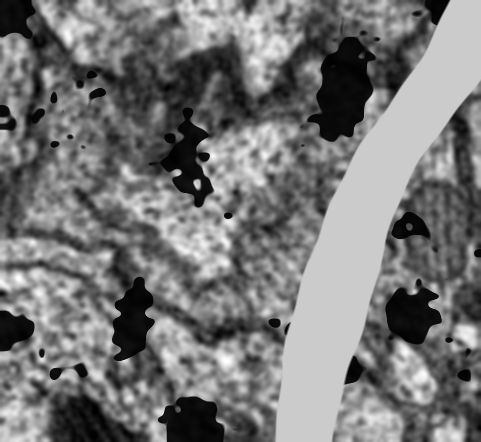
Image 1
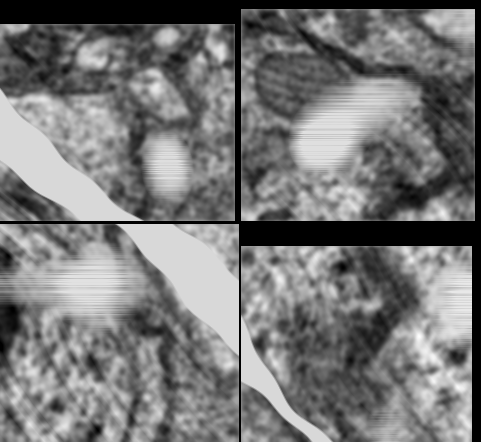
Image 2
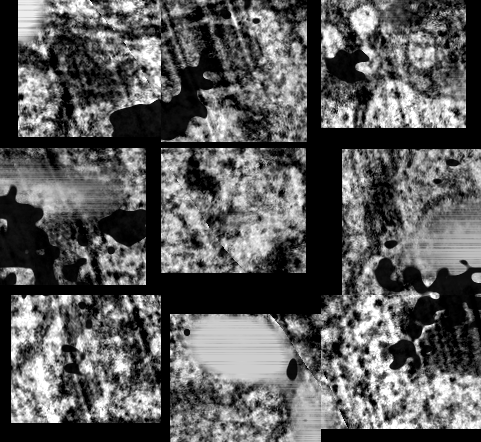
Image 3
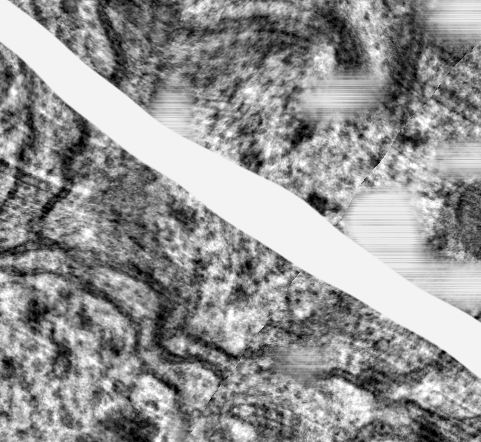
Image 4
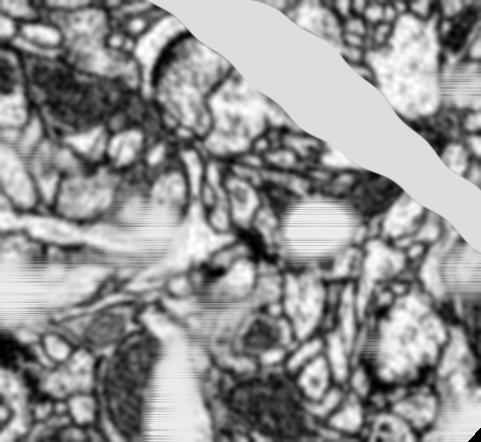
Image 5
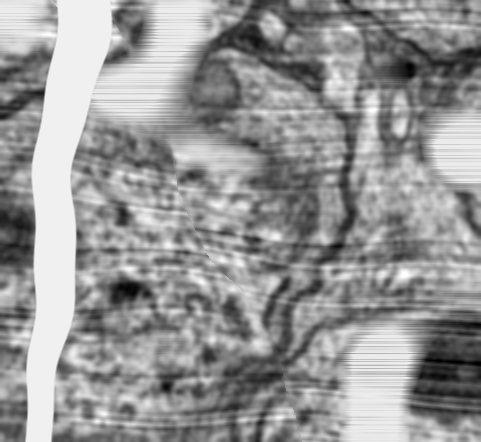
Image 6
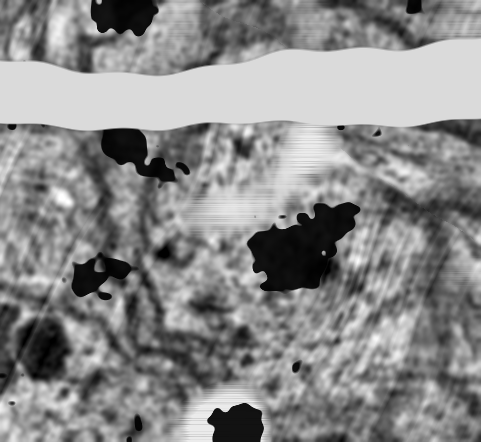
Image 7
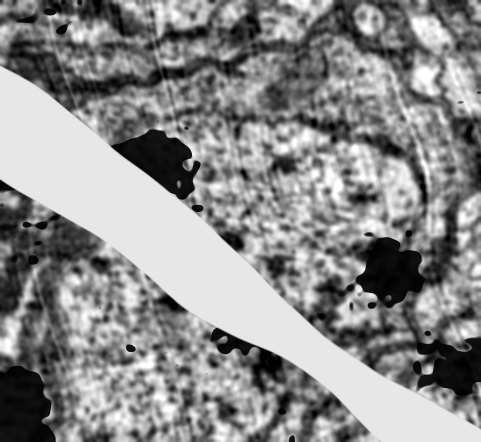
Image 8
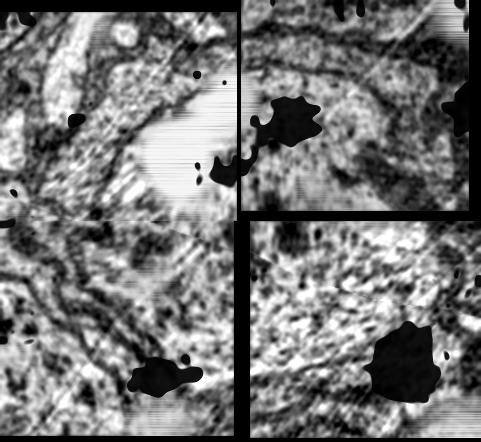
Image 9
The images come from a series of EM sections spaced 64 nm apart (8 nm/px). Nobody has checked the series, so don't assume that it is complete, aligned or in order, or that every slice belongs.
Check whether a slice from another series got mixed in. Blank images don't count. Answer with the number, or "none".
5

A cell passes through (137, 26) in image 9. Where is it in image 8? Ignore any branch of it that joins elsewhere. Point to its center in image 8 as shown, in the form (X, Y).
(370, 20)

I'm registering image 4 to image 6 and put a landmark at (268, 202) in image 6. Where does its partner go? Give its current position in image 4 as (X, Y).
(338, 302)

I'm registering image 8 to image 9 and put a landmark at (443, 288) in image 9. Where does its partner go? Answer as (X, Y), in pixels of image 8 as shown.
(61, 394)

